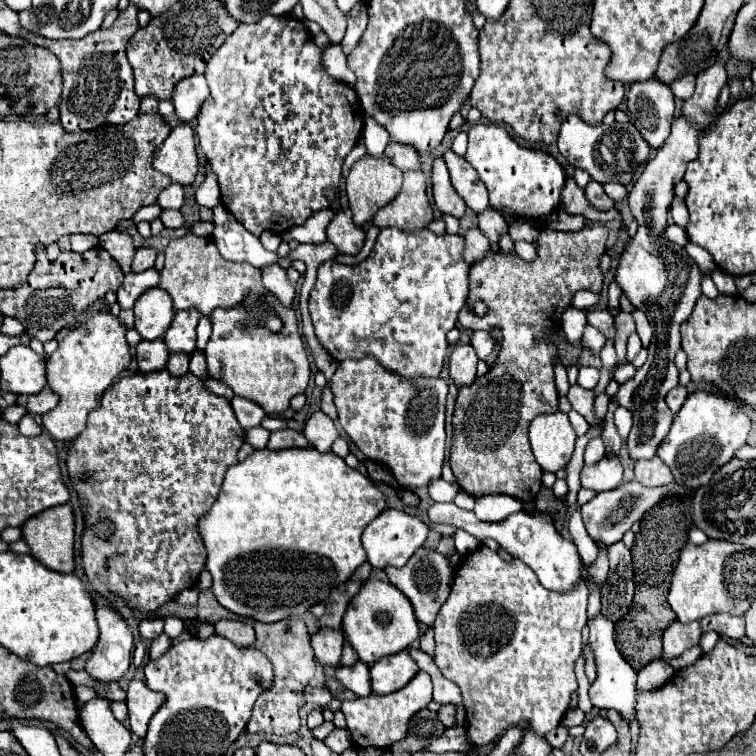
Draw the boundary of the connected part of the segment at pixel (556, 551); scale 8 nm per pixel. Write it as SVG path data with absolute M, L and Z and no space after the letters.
M450 502L450 504L434 504L428 510L428 516L436 524L452 524L456 528L462 528L468 534L476 536L480 542L486 540L486 538L496 540L500 544L500 548L504 548L508 554L512 554L514 558L518 558L524 564L528 564L536 572L538 580L548 590L564 592L564 590L570 590L576 584L578 570L580 570L578 550L576 550L576 546L570 540L562 538L556 532L556 528L552 524L552 518L546 512L534 514L534 512L524 512L522 510L522 512L516 512L512 516L508 516L502 522L482 522L482 520L478 520L474 516L474 512L462 510L454 502Z

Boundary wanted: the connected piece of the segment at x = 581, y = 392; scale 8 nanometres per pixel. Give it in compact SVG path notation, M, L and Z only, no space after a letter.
M572 384L570 390L568 390L568 394L566 394L566 398L570 400L572 408L574 408L576 412L580 412L580 414L588 420L588 424L594 426L594 424L600 422L600 420L594 418L594 412L592 412L592 406L594 406L594 392L588 392L588 390L580 388L578 384Z

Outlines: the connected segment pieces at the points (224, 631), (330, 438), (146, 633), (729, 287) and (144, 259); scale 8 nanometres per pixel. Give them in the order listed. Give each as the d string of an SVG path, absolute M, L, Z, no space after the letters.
M220 620L214 624L214 628L216 628L218 636L228 638L238 648L254 648L256 634L254 634L254 628L250 624L240 622L240 620Z
M318 410L318 412L314 412L314 414L310 416L310 420L306 422L304 436L308 438L308 442L310 442L316 450L328 452L330 446L334 444L334 440L338 438L338 430L336 430L332 418Z
M144 620L140 622L140 636L144 640L154 640L162 634L162 626L164 626L164 620Z
M714 272L712 274L712 280L718 288L720 294L726 294L726 296L734 296L736 294L736 286L734 286L734 280L730 274L724 274L724 272Z
M138 248L136 256L134 256L134 262L132 262L132 270L134 272L144 272L144 270L154 266L154 260L156 260L156 250L152 250L152 248Z

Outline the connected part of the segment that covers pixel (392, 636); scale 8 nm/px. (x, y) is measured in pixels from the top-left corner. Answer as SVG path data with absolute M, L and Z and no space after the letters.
M366 580L346 608L342 632L346 642L356 650L358 658L372 664L384 656L392 656L408 648L410 642L418 638L418 622L410 600L396 586L382 580Z

